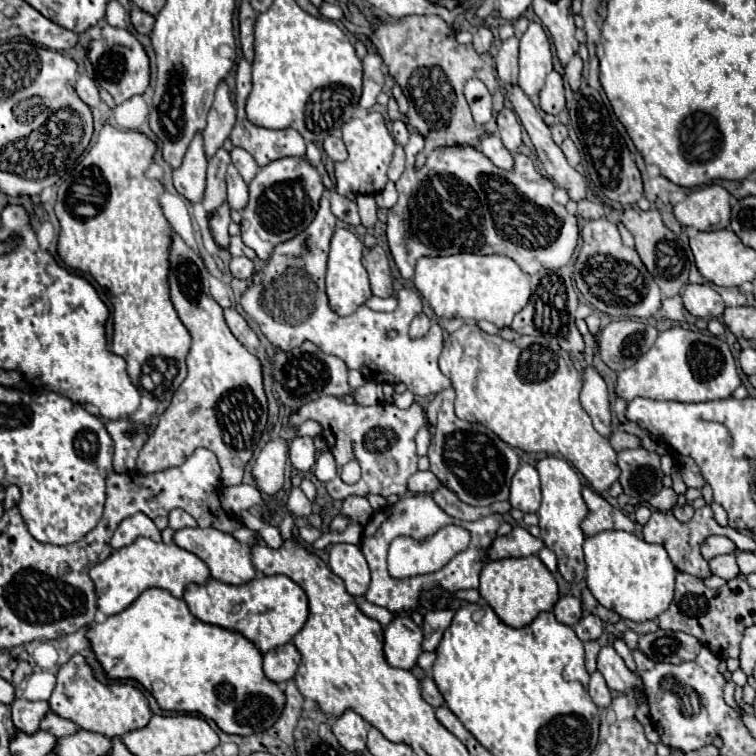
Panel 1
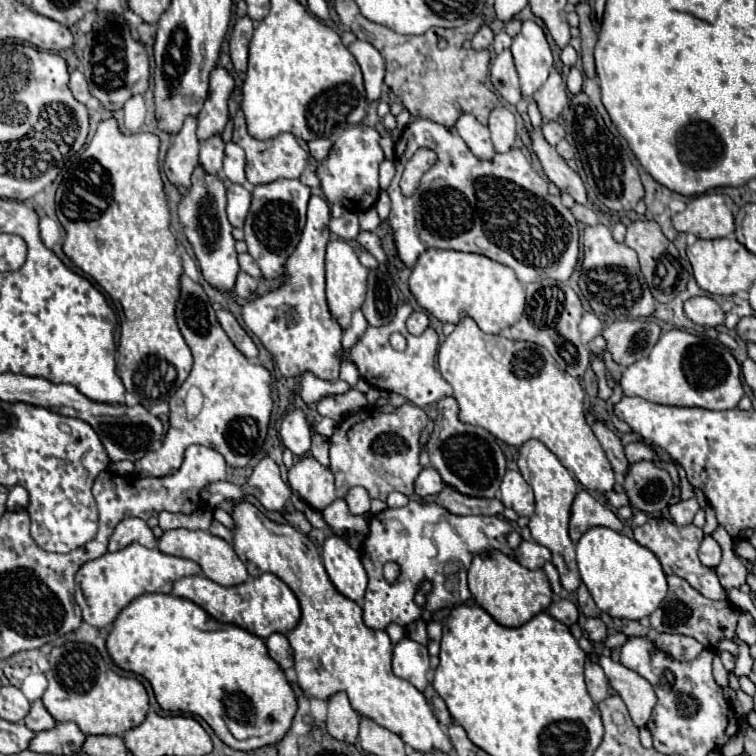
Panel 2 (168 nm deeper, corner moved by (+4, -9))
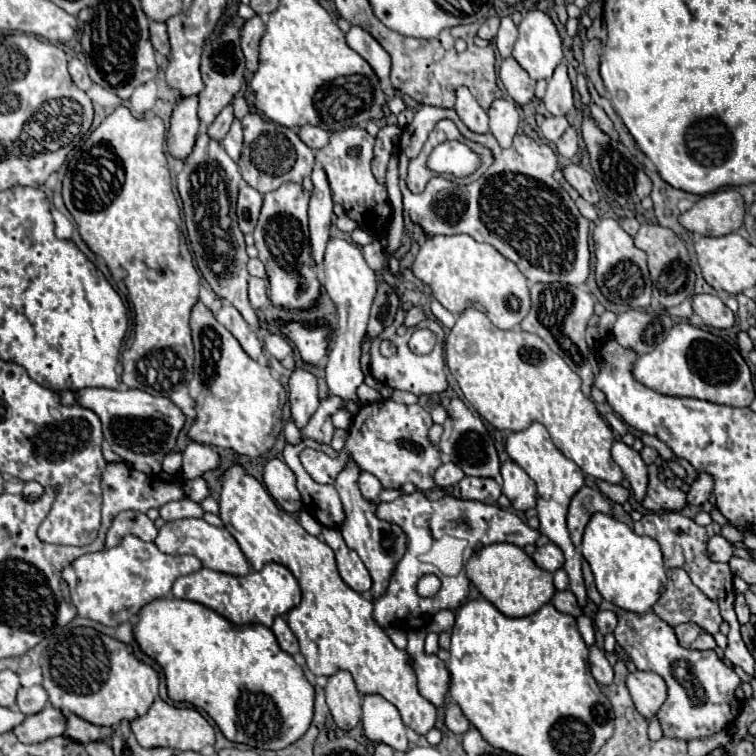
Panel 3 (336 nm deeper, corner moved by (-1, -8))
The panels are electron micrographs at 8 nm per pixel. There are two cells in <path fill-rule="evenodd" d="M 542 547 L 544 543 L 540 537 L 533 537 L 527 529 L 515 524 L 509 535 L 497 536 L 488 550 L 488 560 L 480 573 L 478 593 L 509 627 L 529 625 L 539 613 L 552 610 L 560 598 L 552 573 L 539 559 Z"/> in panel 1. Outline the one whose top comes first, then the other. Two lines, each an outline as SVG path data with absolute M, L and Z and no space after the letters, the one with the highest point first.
M515 524L509 535L497 536L494 539L487 557L488 560L530 557L538 555L542 547L544 547L544 543L540 537L533 537L527 529Z
M538 555L520 558L486 560L480 573L478 593L491 606L497 617L509 627L521 628L537 618L539 613L550 611L560 598L557 583Z

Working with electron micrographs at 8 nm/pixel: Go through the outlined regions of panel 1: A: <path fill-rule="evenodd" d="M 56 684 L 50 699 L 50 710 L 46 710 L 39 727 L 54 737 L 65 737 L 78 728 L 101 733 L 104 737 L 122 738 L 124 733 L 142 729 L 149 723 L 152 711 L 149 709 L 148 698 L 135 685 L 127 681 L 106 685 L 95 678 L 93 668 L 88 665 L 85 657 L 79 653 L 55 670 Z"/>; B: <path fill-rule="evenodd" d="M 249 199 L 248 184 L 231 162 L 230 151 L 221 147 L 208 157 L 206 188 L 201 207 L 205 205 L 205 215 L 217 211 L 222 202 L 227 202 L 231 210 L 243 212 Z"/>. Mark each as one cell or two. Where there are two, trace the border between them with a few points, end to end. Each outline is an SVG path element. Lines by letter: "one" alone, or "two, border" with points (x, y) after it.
A: two, border (50, 710), (68, 718), (78, 727)
B: two, border (231, 164), (227, 167), (225, 173), (226, 201)

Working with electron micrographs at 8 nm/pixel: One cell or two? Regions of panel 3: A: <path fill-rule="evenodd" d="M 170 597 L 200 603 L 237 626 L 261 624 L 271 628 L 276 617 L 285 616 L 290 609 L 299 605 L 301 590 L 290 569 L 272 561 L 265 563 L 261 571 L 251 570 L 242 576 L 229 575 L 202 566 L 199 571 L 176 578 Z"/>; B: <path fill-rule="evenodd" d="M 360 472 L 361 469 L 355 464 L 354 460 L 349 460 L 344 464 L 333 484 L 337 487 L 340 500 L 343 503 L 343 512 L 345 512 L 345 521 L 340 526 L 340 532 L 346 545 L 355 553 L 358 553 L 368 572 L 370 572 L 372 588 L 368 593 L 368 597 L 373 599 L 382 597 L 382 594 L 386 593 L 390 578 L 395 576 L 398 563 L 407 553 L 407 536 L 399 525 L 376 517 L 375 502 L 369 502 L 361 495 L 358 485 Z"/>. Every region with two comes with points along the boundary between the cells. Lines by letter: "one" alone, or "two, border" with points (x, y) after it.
A: one
B: one

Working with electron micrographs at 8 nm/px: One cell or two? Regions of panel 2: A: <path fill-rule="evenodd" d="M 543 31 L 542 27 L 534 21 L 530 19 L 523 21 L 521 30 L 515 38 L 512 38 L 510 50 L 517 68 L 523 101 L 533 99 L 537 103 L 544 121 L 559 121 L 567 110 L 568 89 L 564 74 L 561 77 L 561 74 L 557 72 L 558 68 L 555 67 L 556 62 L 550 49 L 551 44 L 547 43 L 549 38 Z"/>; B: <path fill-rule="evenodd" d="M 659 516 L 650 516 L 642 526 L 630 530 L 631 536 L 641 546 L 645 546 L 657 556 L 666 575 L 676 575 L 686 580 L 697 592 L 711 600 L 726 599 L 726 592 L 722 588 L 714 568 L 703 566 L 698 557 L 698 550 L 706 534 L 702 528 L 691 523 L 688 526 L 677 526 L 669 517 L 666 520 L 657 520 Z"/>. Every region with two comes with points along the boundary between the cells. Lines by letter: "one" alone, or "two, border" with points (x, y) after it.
A: two, border (555, 67), (548, 73), (544, 82), (531, 98)
B: one

